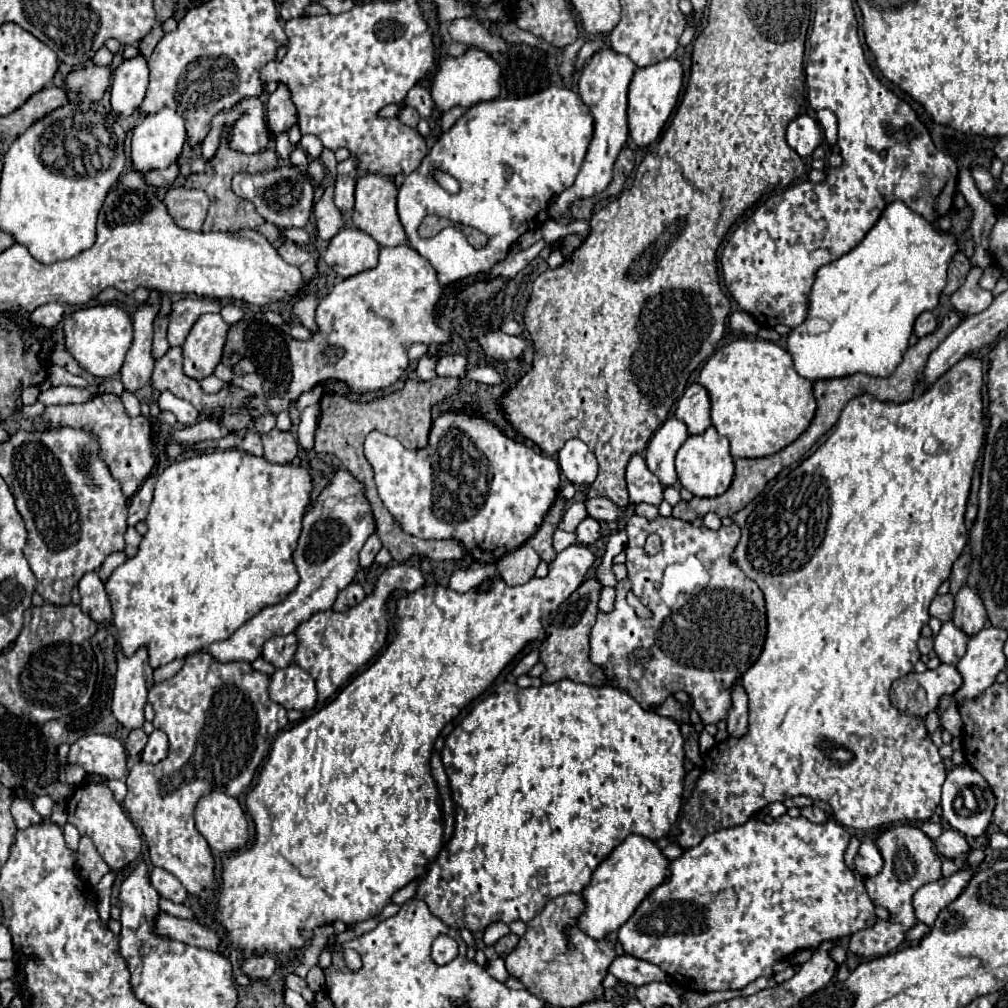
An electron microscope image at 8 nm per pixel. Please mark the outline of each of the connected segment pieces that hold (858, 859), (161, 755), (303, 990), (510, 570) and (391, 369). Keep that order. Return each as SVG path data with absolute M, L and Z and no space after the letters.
M863 841L859 853L855 855L855 869L863 877L875 877L883 869L883 857L875 845L875 841Z
M153 731L149 735L149 741L141 753L141 761L145 763L159 763L161 759L165 759L167 755L167 749L169 749L169 739L165 737L163 731Z
M289 973L289 975L285 977L285 987L289 987L289 989L293 989L293 991L301 993L301 995L303 995L303 999L305 999L307 1003L311 1003L311 1001L313 1001L313 991L311 991L311 989L309 989L309 985L305 983L305 979L301 979L301 977L297 977L297 975Z
M521 545L521 549L505 553L505 557L497 561L497 569L507 585L523 585L535 575L539 561L541 559L533 547Z
M409 245L381 247L377 267L343 279L319 303L319 307L317 307L319 331L307 341L297 341L297 339L289 341L289 361L291 361L293 379L291 379L287 397L279 399L275 395L275 397L267 397L267 401L253 397L251 403L247 405L251 417L255 419L267 411L279 415L291 399L297 399L301 393L313 389L317 383L327 381L327 379L345 381L357 393L375 391L375 389L383 389L383 387L393 385L409 365L409 359L407 359L409 345L425 341L425 339L437 339L437 345L447 345L451 341L451 333L443 331L435 325L433 311L435 311L439 297L441 297L441 285L437 281L437 273L429 265L429 261L425 261L425 257L421 257Z

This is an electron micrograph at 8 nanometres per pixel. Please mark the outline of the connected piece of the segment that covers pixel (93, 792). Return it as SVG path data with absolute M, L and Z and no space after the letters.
M89 783L75 789L71 801L67 803L67 821L79 829L81 835L89 835L105 859L105 863L111 867L111 871L121 871L127 865L131 865L139 853L141 853L141 833L135 829L123 807L113 799L113 793L103 783Z

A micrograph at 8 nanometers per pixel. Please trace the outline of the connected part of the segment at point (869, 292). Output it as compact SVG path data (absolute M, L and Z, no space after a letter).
M903 201L889 203L883 209L879 221L853 251L829 265L823 265L817 271L817 279L809 295L809 317L821 317L829 321L831 329L825 333L809 335L807 325L803 323L789 333L787 351L793 357L795 371L811 381L825 377L845 377L849 373L867 373L873 377L887 377L893 373L909 345L915 319L923 311L937 307L939 295L947 283L949 261L957 251L957 237L951 231L935 229L931 221L911 211Z

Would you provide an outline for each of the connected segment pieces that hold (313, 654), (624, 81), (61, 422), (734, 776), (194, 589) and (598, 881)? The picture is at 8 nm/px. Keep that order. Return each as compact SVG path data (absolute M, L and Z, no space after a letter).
M393 563L389 565L371 595L367 595L359 605L335 613L335 611L323 611L315 613L309 621L301 623L295 629L297 635L297 651L295 651L295 663L305 669L317 683L319 701L325 703L331 695L335 695L351 675L355 675L361 667L365 667L385 645L387 641L387 609L385 601L391 595L393 589L419 589L423 587L425 579L419 567L413 563Z
M601 49L585 63L585 67L579 75L579 93L581 93L585 105L593 113L595 133L593 133L593 141L587 149L585 161L581 165L581 171L577 175L575 183L565 193L557 195L553 199L553 203L549 205L551 219L559 219L571 207L573 201L601 193L613 179L615 159L617 159L619 151L625 147L627 135L629 135L629 129L627 129L627 87L629 87L629 81L633 77L635 69L637 69L637 65L629 57L615 53L613 49Z
M111 393L95 395L93 399L77 405L49 405L39 417L49 423L49 429L75 427L75 429L85 429L87 433L93 433L93 437L97 437L97 443L99 443L101 461L105 461L111 475L121 483L125 497L131 497L155 467L151 423L143 415L129 417L117 395L111 395Z
M965 357L957 365L953 365L943 377L939 377L923 395L909 399L905 403L879 401L869 393L853 397L831 433L831 437L797 469L789 473L789 477L779 479L769 493L761 499L755 511L749 515L739 545L735 547L733 559L743 569L743 573L753 579L767 601L767 641L757 663L741 677L741 685L749 697L749 731L745 737L735 739L727 737L723 743L717 743L705 757L705 771L699 777L691 799L685 803L683 819L681 819L681 835L679 845L683 849L695 847L705 835L715 833L719 829L743 825L753 813L767 807L775 801L785 801L787 797L805 795L821 801L827 801L835 813L837 823L853 829L871 829L889 823L907 823L907 821L925 821L933 815L941 799L941 785L945 781L945 765L943 759L927 737L925 721L919 717L909 717L899 713L889 701L891 683L909 671L919 661L917 639L921 635L921 627L929 621L929 603L937 595L939 585L949 577L955 559L961 555L969 533L965 527L965 507L971 489L971 477L975 471L975 463L979 459L985 425L983 425L983 363L977 357Z
M239 449L203 453L203 455L195 455L195 457L187 457L183 461L171 463L159 475L159 479L155 483L155 497L153 497L153 503L151 503L147 519L145 519L149 529L143 535L143 541L139 545L137 555L133 559L125 561L123 565L119 565L113 571L113 575L109 577L109 581L105 583L107 597L113 605L113 623L117 627L117 639L119 639L125 655L131 655L141 645L147 645L149 647L149 663L151 663L151 667L157 669L157 667L173 661L173 659L187 657L189 653L203 651L207 645L231 637L245 621L249 621L261 609L281 603L289 595L289 591L293 591L297 587L297 581L299 581L299 575L295 571L291 555L297 547L303 513L311 505L311 491L313 491L313 481L311 481L311 475L305 467L295 465L295 463L293 465L291 463L283 463L283 465L271 463L265 457L257 457L257 455L239 451Z
M629 835L613 853L595 869L589 887L583 891L585 911L579 915L577 925L593 939L603 939L605 935L617 931L637 909L637 905L669 877L669 859L663 851L641 835Z

